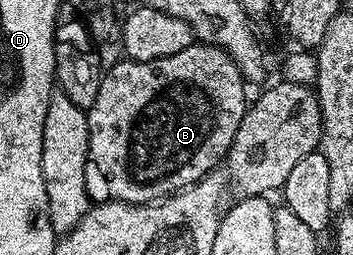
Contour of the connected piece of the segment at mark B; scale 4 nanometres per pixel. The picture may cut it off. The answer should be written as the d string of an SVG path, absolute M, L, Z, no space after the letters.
M192 45L172 57L160 57L143 63L126 57L115 67L109 68L100 81L100 93L96 93L96 101L92 101L92 105L86 111L88 133L90 134L88 137L89 162L92 164L93 170L95 167L106 178L106 187L110 190L109 198L120 203L157 203L159 199L164 199L167 195L173 195L176 191L191 187L193 183L203 179L208 172L215 170L227 158L227 151L233 144L241 119L248 108L246 91L242 86L244 86L242 73L230 59L230 56L219 47L209 45Z

